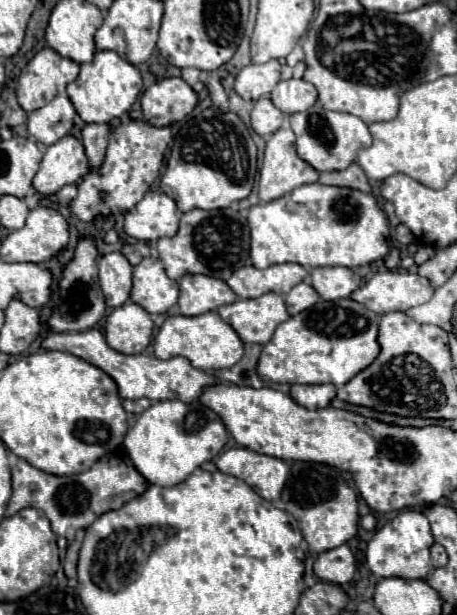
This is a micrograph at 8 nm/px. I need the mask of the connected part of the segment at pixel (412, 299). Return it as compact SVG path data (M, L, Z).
M378 272L374 274L374 278L370 278L364 286L360 286L358 290L354 290L354 294L350 294L350 300L366 306L368 310L376 312L376 314L386 314L386 312L406 312L408 308L420 306L424 302L430 300L430 294L434 292L434 288L426 282L426 278L418 276L416 272Z

